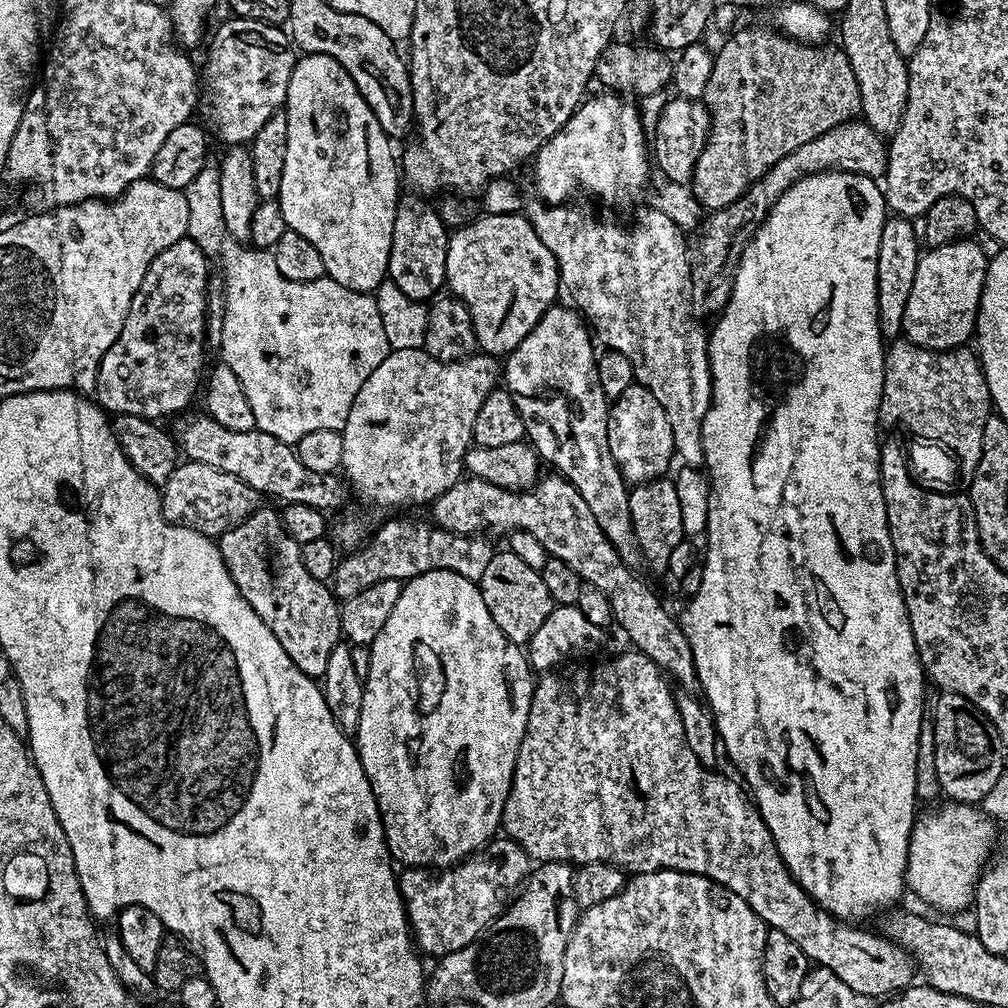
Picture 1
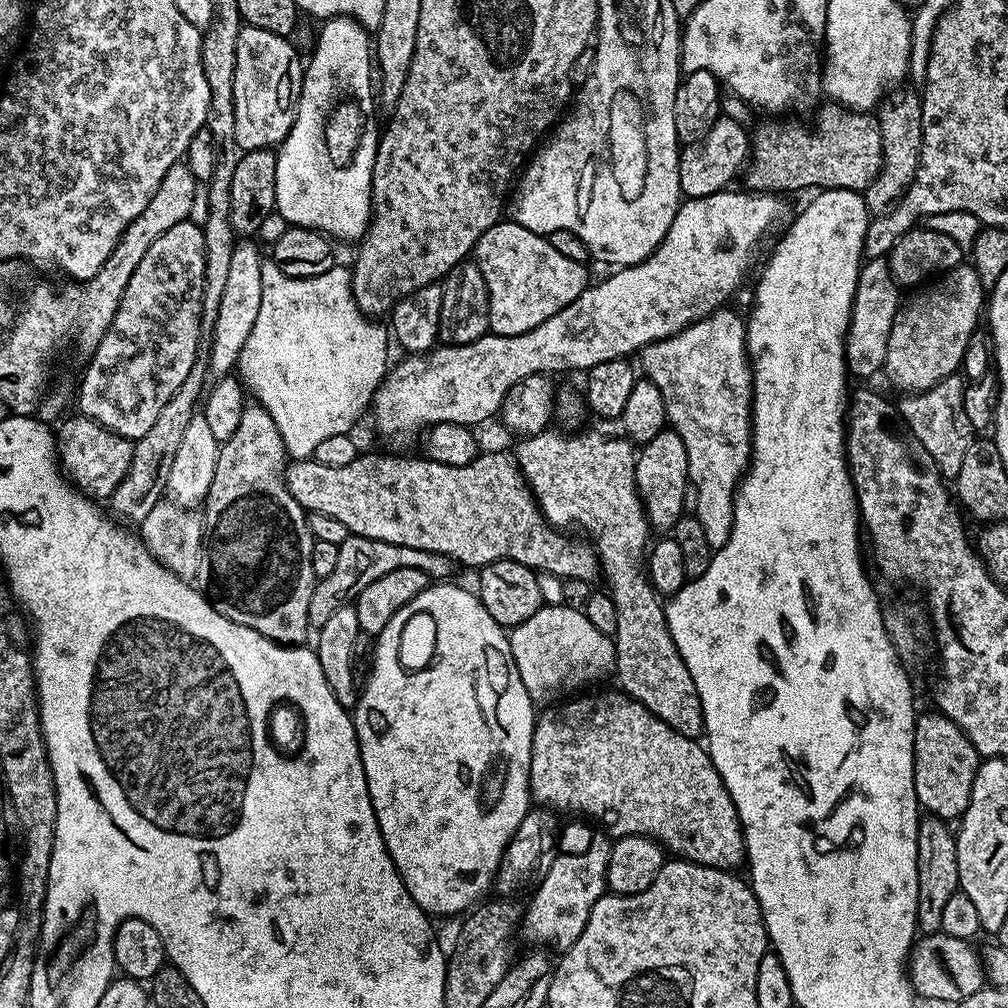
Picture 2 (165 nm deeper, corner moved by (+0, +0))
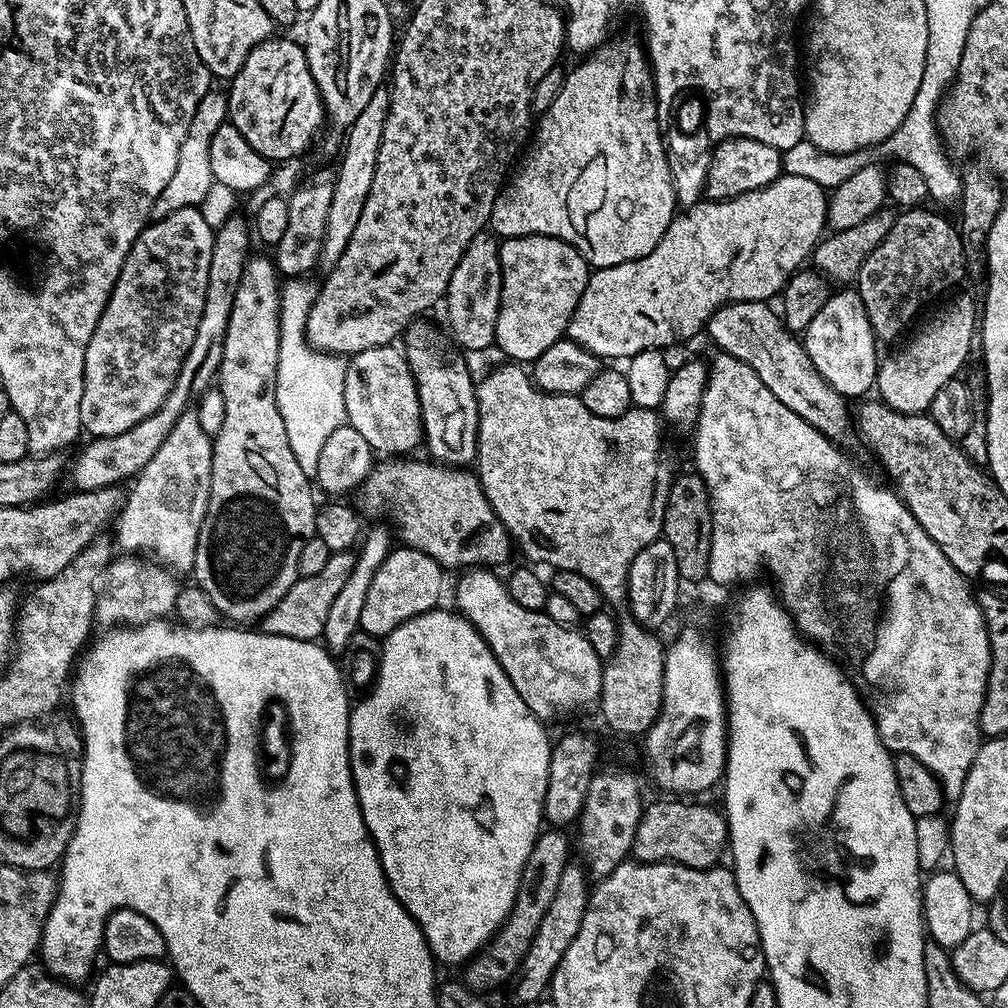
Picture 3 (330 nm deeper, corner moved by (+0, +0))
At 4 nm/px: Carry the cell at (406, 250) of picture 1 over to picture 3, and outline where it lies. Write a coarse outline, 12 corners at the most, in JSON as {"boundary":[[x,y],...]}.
{"boundary":[[417,318],[402,333],[437,464],[468,466],[477,385],[465,357]]}

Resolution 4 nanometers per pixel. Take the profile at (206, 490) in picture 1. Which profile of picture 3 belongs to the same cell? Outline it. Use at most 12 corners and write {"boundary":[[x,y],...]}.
{"boundary":[[113,559],[95,623],[111,630],[165,619],[182,587],[159,562]]}

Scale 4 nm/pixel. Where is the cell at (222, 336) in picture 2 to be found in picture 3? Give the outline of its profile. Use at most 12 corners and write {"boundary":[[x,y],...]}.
{"boundary":[[174,422],[127,489],[121,553],[192,572],[213,437]]}

